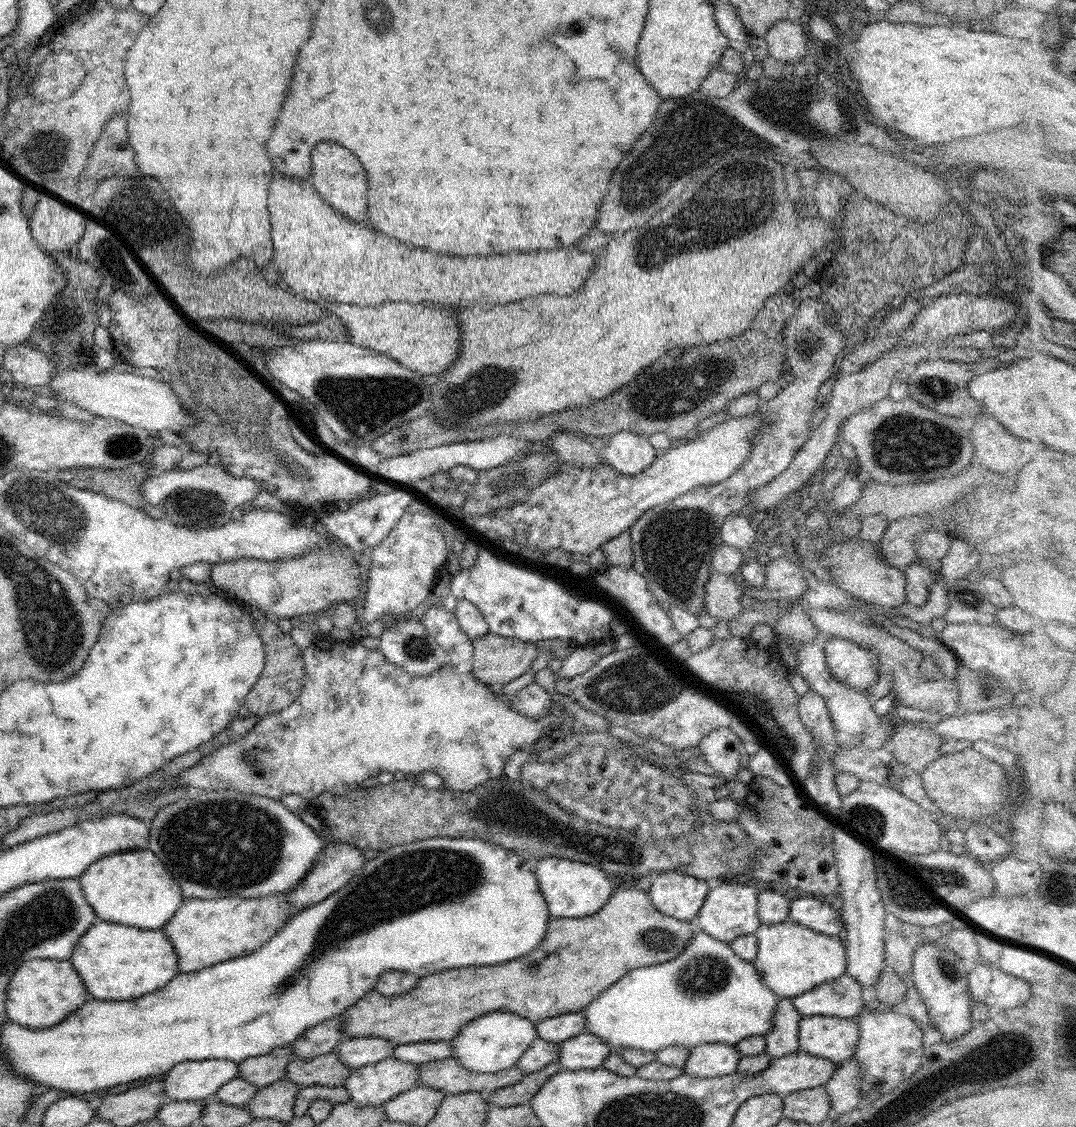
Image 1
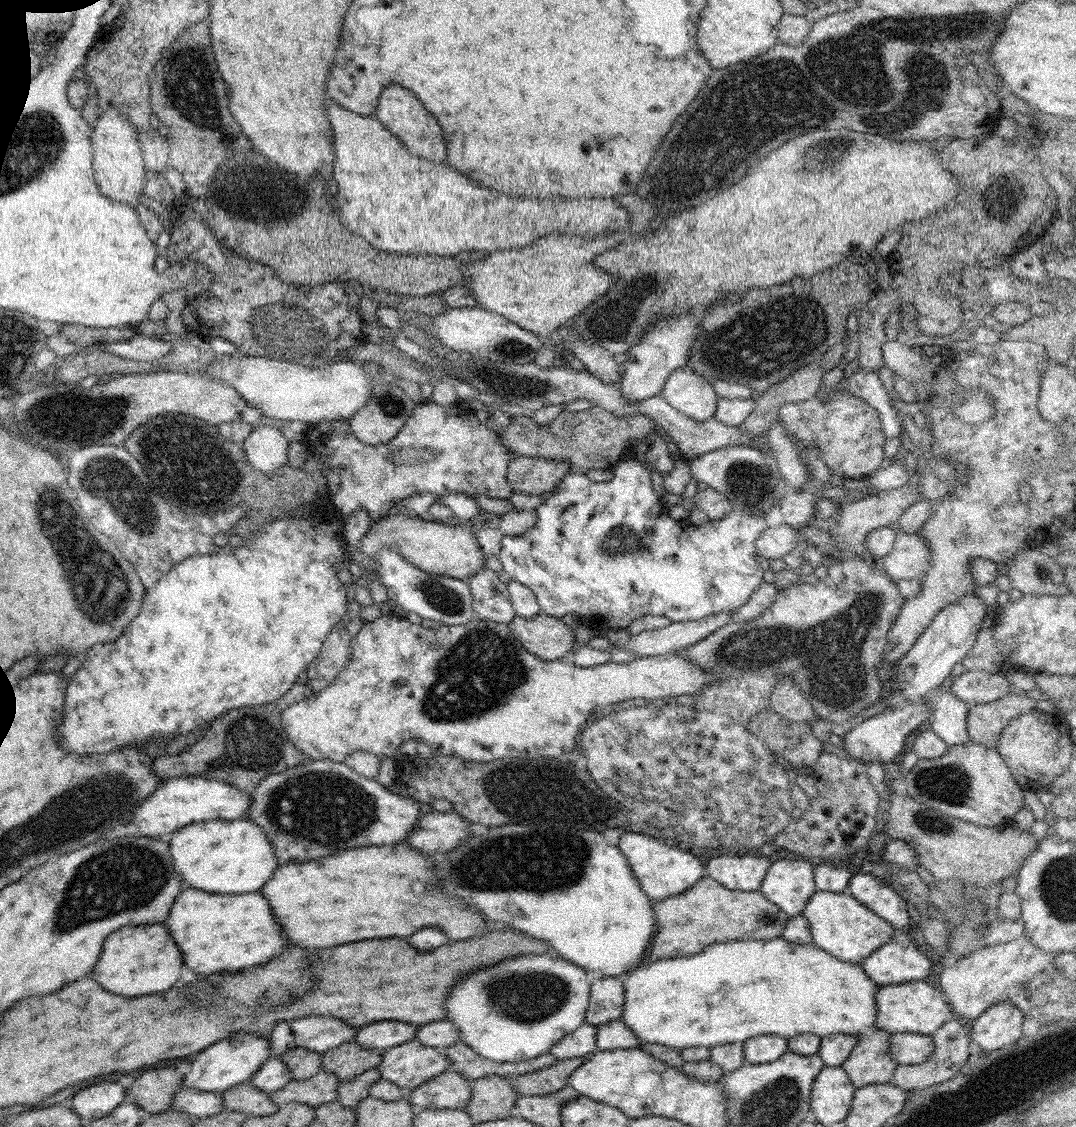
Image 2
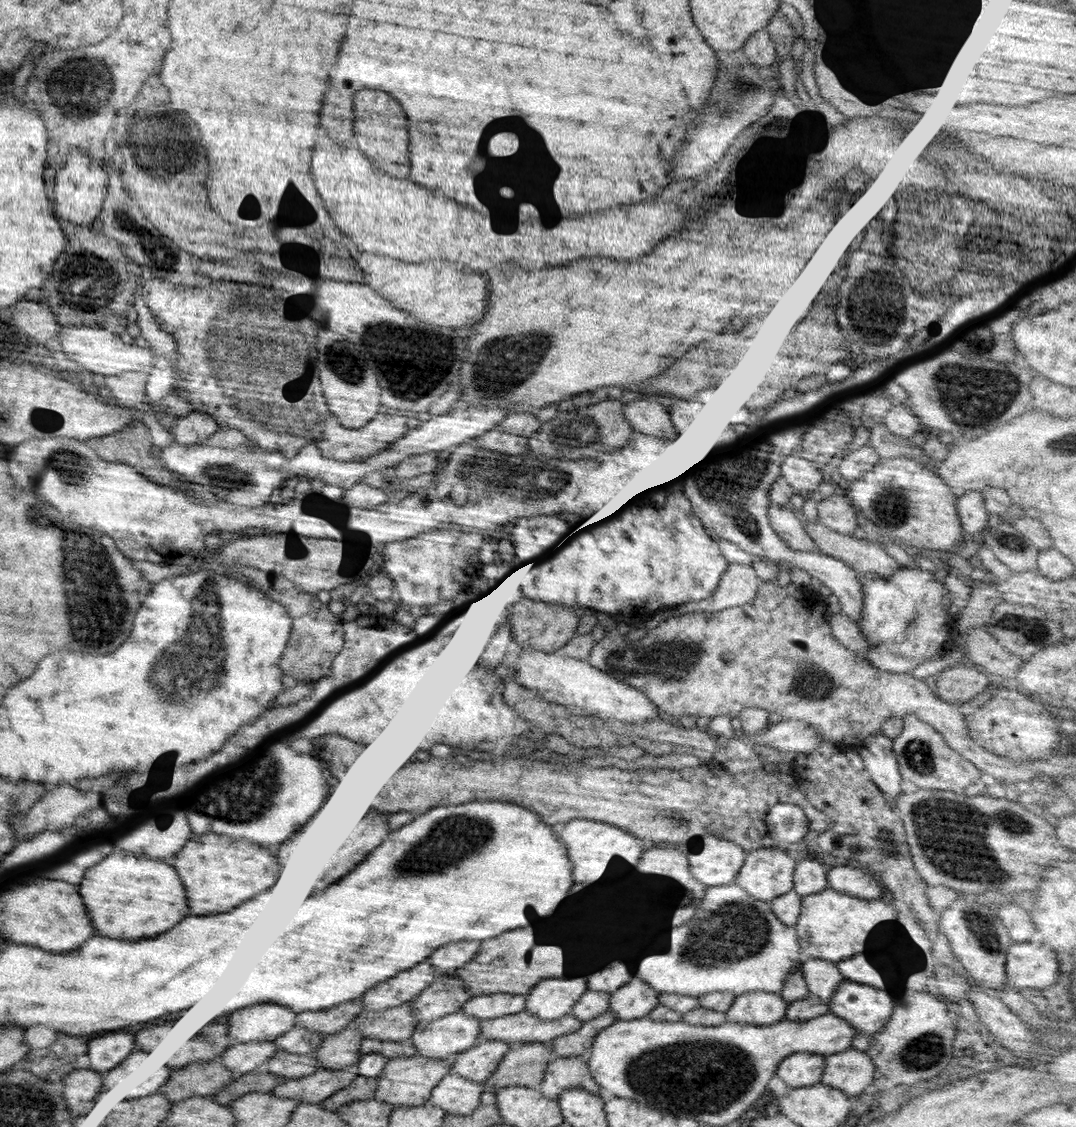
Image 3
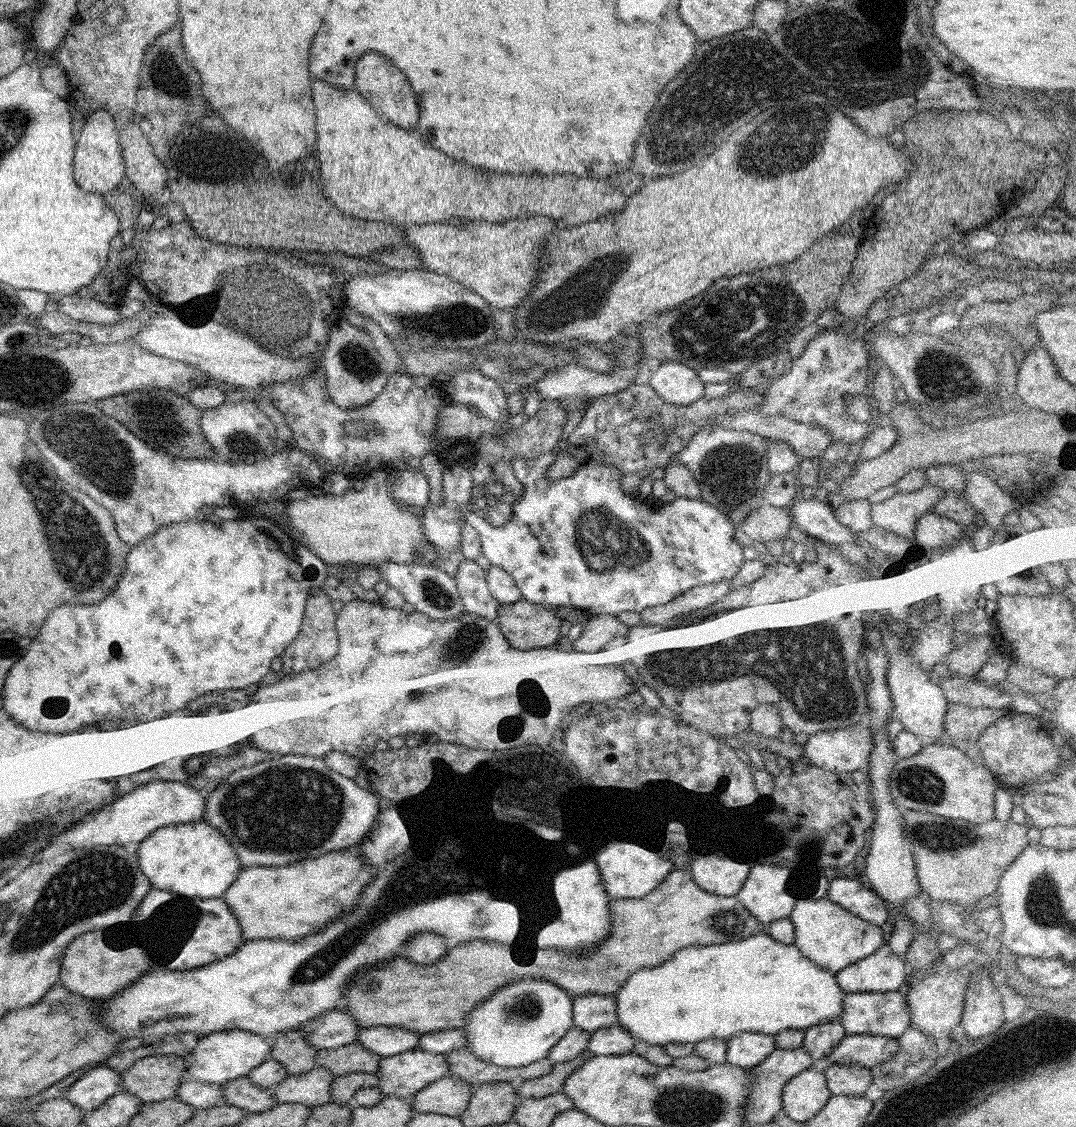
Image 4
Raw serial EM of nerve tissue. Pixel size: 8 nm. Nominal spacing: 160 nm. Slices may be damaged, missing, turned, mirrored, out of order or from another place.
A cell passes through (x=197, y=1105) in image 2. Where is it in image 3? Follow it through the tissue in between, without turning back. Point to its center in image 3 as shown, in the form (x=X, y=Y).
(x=243, y=1058)

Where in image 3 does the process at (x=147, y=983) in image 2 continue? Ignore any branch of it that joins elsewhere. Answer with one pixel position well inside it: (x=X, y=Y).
(x=50, y=915)

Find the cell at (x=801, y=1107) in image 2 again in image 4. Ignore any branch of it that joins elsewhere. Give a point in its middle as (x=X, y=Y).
(x=766, y=1094)

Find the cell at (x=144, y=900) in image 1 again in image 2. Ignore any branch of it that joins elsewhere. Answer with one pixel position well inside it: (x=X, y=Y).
(x=220, y=857)

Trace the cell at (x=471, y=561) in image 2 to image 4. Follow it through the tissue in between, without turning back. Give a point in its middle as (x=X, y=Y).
(x=364, y=528)

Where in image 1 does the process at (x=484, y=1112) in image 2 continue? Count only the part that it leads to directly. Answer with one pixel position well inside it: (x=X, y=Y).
(x=460, y=1114)

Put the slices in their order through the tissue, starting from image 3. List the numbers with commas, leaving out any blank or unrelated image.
3, 1, 4, 2

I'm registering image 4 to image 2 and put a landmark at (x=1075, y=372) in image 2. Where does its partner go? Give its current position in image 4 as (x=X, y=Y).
(x=1052, y=346)

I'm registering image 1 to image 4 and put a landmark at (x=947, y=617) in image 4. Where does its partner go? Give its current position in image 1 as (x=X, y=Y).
(x=895, y=650)

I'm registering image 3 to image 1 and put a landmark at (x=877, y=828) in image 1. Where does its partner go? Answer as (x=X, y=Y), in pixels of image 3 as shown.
(x=930, y=768)

